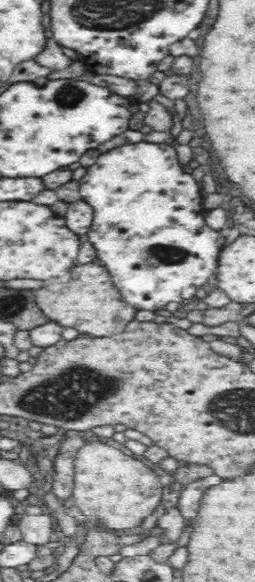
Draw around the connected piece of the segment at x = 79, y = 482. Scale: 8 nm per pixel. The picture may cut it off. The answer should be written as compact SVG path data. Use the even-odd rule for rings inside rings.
M93 441L78 449L70 461L73 466L72 503L92 520L114 530L127 530L141 525L161 503L163 485L160 477L141 460L121 452L115 446Z

